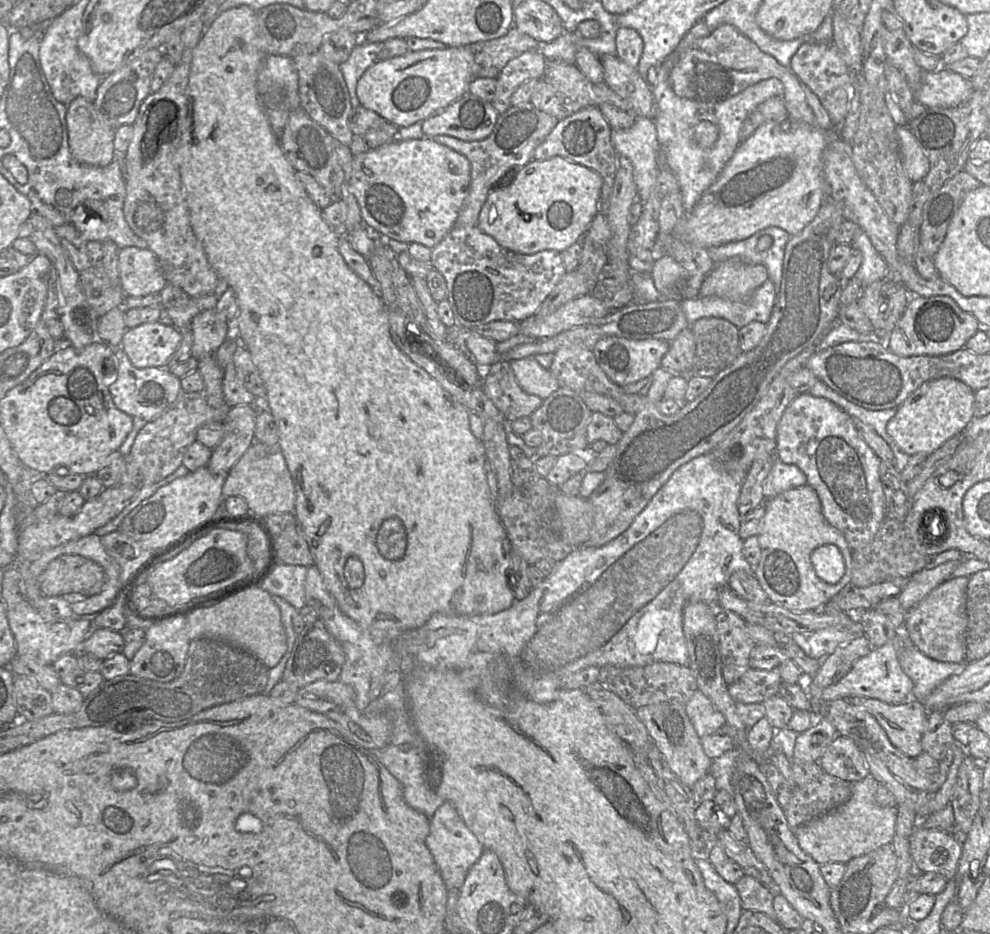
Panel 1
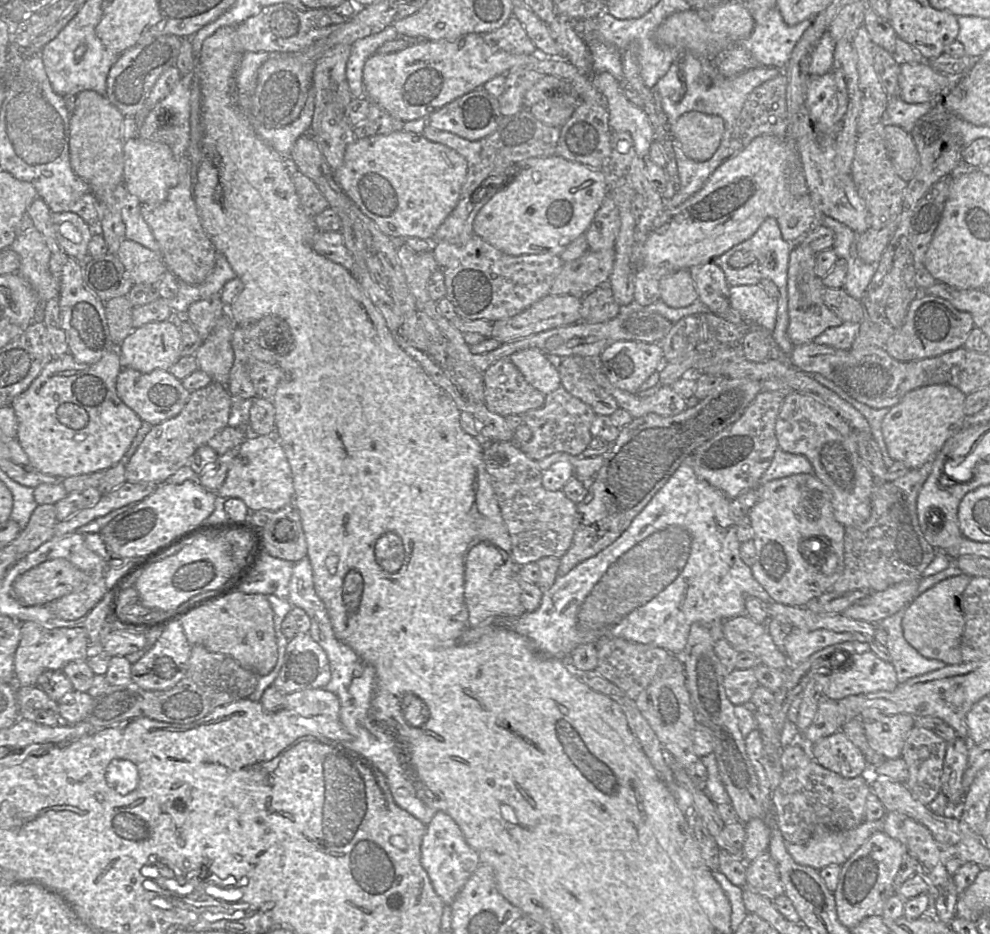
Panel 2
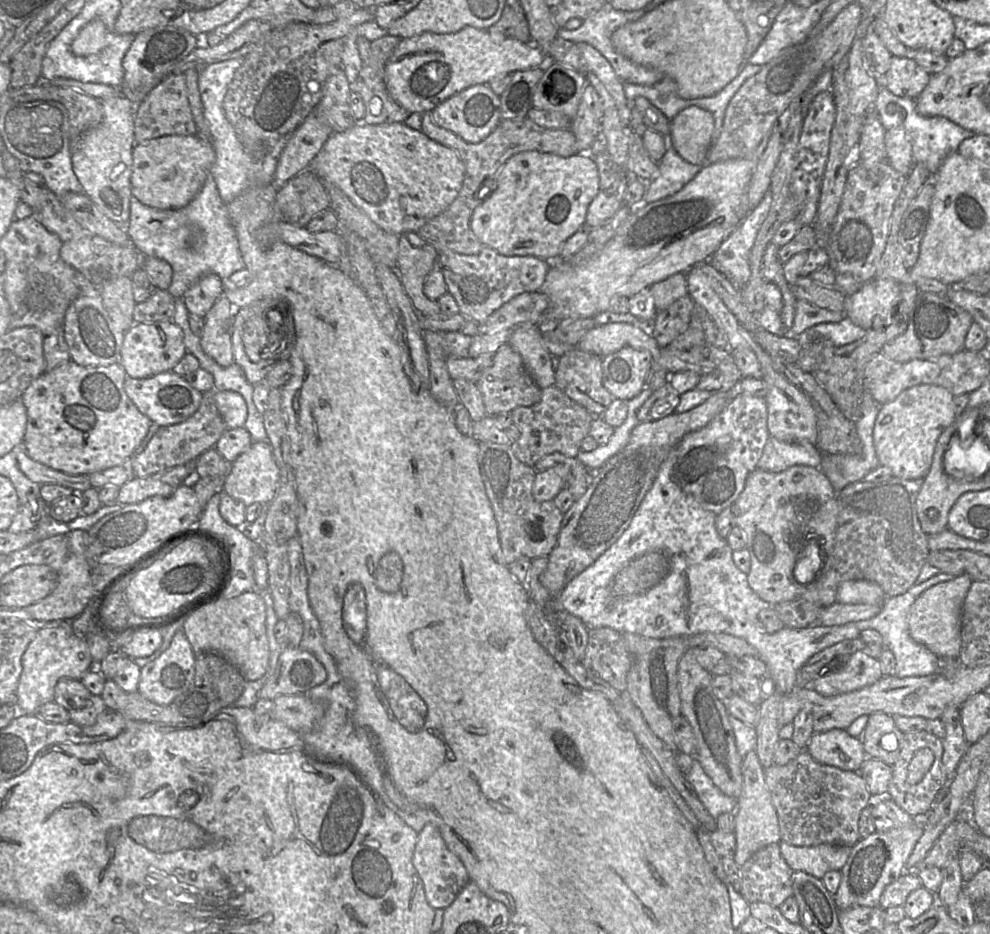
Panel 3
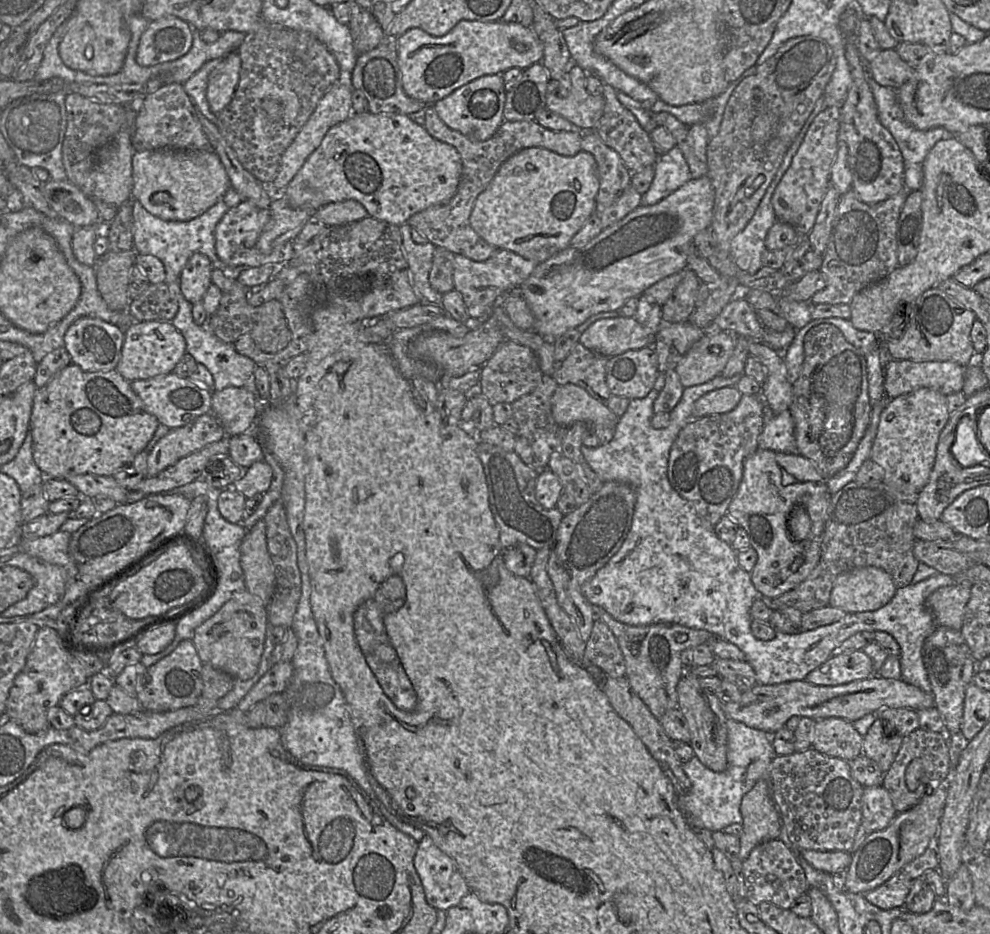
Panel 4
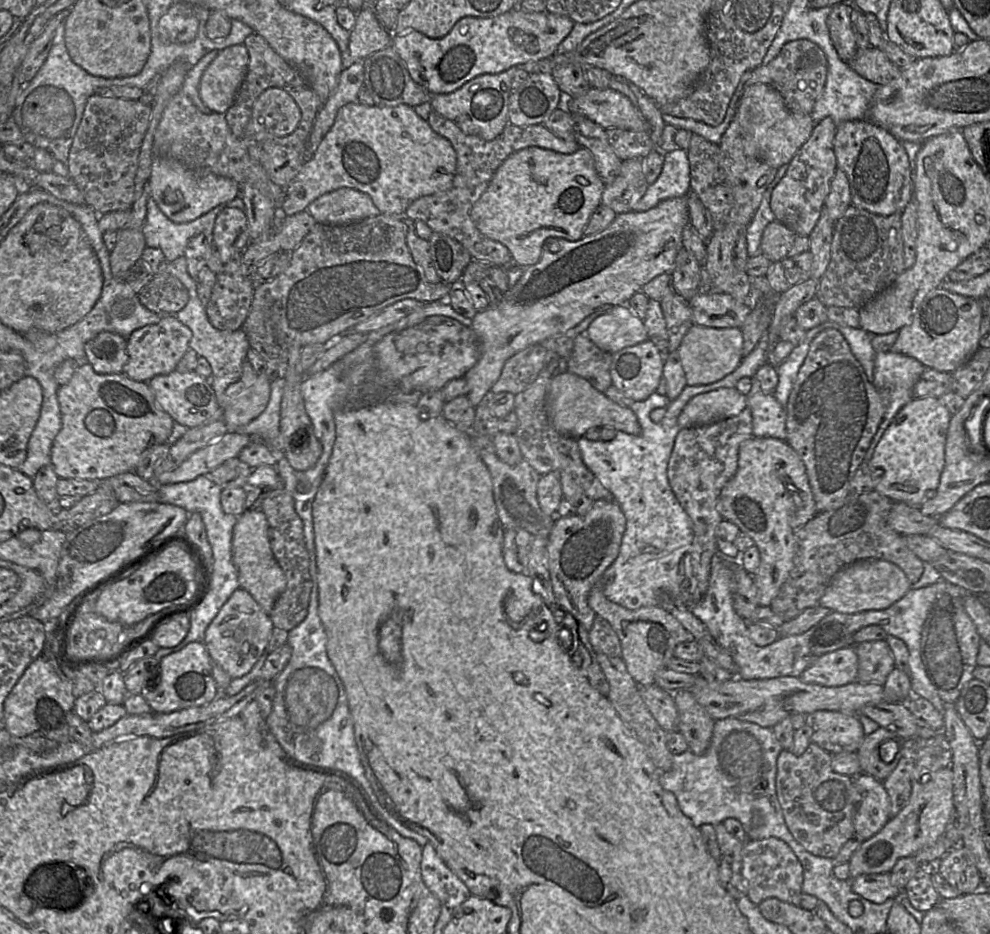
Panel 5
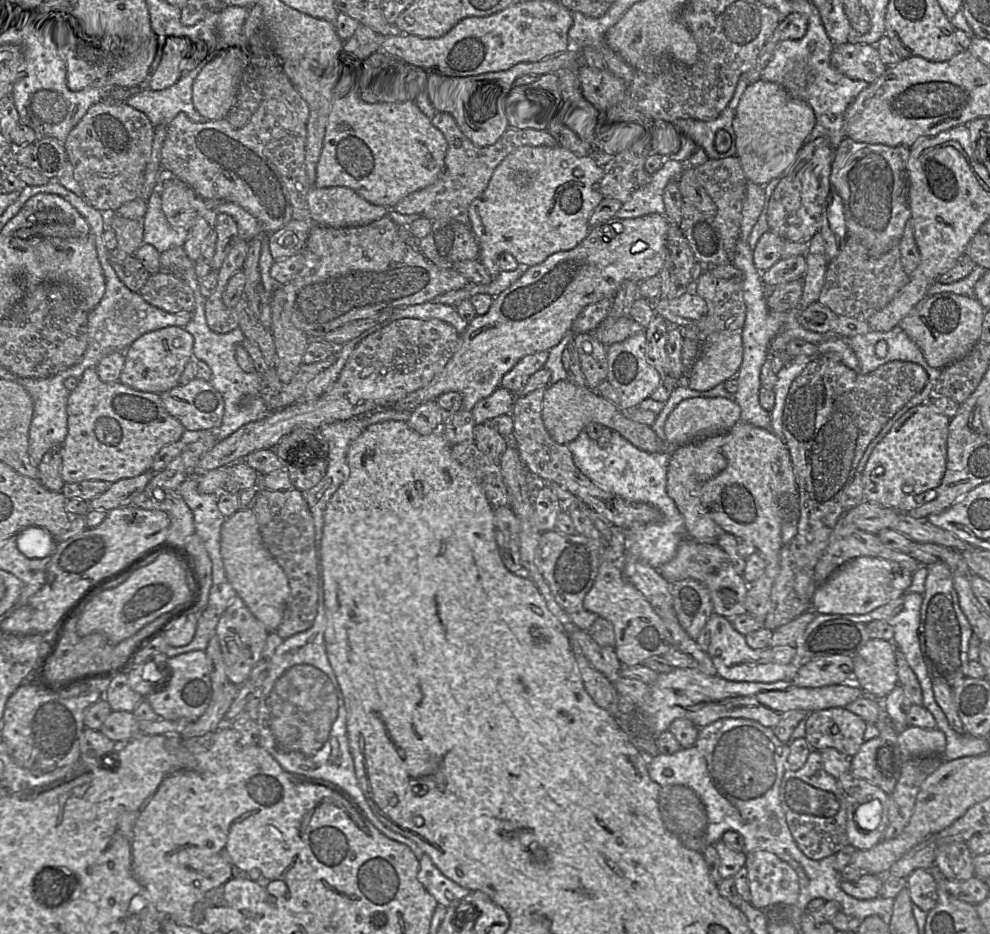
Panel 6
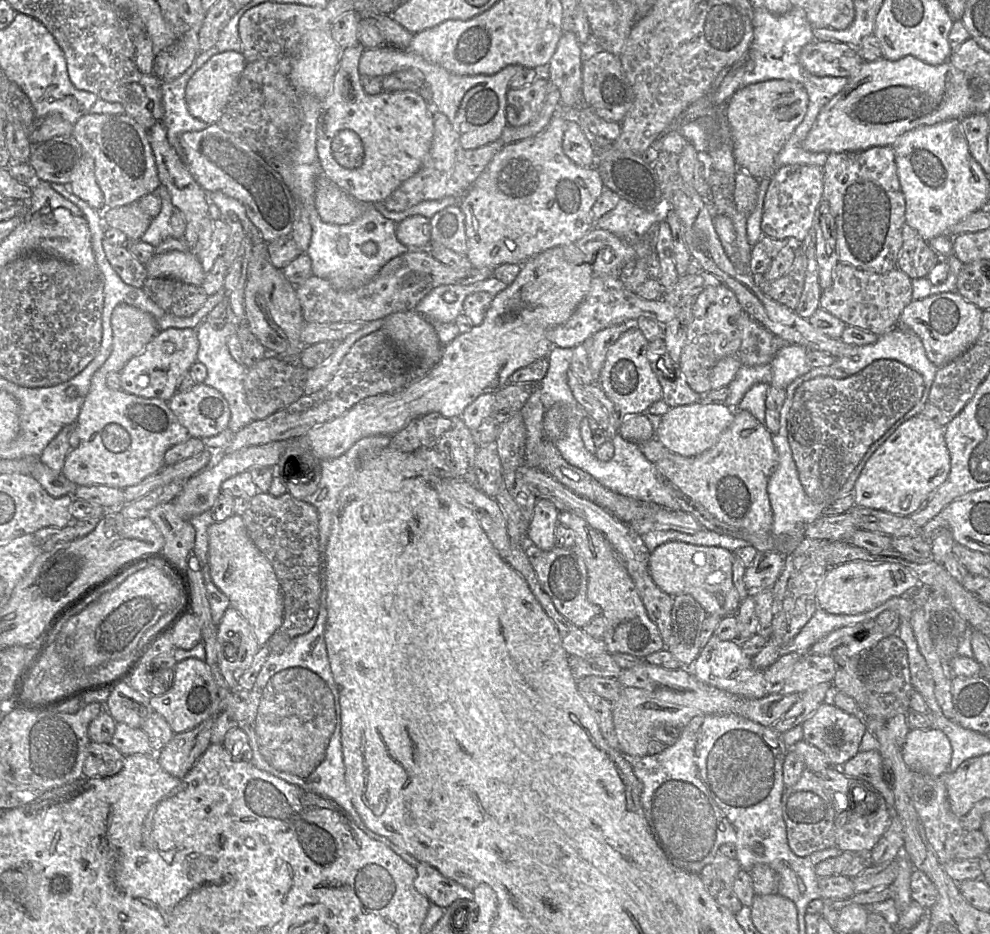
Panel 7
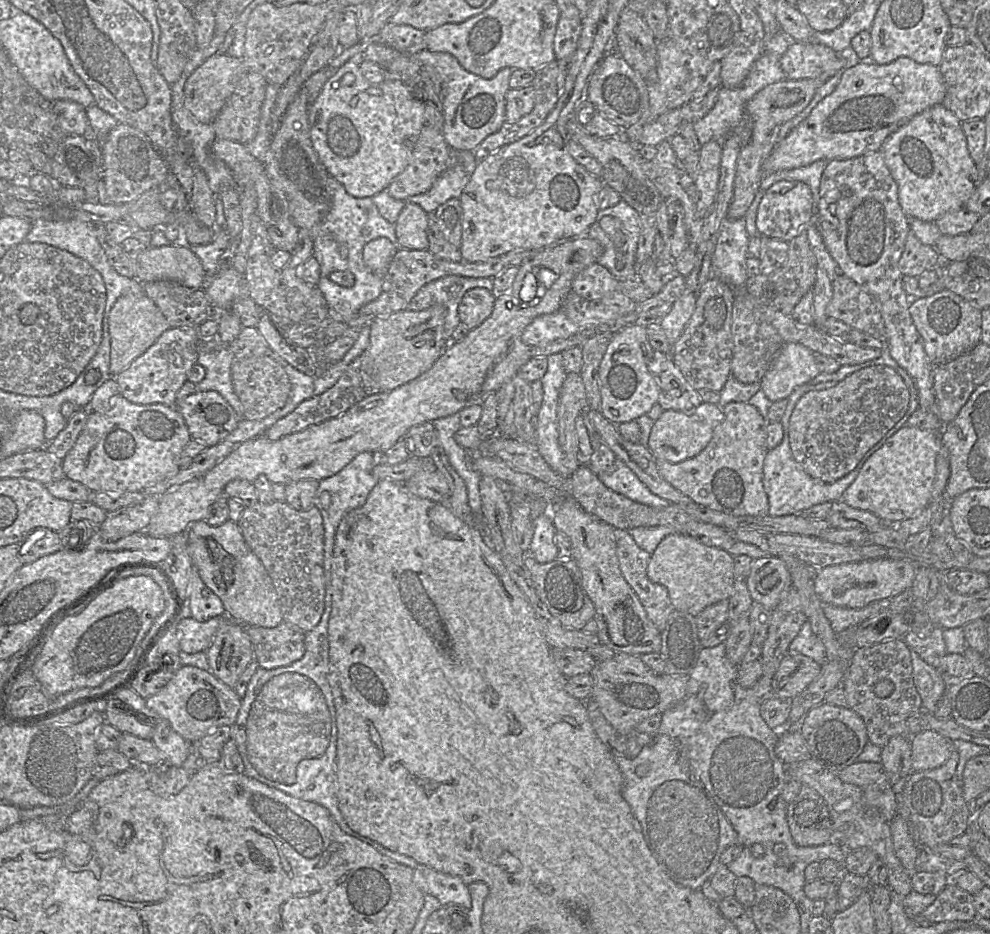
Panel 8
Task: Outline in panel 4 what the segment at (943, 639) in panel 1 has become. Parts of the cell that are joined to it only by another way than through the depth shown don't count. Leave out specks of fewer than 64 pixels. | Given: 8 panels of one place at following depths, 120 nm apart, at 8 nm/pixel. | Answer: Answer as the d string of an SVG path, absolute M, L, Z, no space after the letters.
M955 583L938 588L926 598L925 607L937 626L961 630L971 587L970 584Z

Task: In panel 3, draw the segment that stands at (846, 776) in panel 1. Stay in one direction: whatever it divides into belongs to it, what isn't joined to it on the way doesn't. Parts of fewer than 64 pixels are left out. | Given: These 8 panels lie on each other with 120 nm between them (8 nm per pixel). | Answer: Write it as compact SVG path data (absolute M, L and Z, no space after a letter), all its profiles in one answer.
M836 728L814 733L808 742L807 752L820 764L853 772L859 772L868 757L860 738Z

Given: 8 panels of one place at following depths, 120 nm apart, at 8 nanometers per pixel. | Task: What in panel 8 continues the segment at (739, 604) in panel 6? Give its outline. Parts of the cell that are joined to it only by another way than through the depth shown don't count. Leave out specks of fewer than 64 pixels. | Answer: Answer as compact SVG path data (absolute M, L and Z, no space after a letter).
M675 533L662 539L651 554L647 575L664 586L674 609L696 616L707 606L729 599L733 593L733 556L724 549L707 546L688 534Z

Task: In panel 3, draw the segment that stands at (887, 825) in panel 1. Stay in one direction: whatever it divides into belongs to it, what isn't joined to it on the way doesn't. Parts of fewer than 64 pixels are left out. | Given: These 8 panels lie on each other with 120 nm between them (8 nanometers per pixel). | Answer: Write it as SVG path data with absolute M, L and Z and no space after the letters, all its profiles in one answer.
M784 841L778 844L782 857L793 871L803 871L818 879L828 871L841 871L852 848L832 844L799 847Z

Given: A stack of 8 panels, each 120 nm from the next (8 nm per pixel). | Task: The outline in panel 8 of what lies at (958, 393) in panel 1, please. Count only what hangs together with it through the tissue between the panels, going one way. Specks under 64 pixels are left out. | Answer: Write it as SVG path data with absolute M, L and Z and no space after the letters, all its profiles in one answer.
M904 425L865 461L856 479L843 492L841 501L853 508L875 514L884 523L898 524L902 520L915 516L928 505L930 500L936 475L936 456L941 445L937 431Z

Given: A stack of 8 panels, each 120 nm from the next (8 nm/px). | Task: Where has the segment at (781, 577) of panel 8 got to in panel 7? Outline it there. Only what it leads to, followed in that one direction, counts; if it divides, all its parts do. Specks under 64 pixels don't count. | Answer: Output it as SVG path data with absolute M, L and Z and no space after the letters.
M757 551L751 565L746 568L744 583L750 593L772 588L784 566L784 556L775 551Z

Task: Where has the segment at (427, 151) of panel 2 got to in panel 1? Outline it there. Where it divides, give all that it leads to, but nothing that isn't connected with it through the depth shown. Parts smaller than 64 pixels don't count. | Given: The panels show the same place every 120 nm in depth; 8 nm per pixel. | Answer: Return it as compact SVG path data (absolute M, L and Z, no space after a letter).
M430 137L394 139L353 157L350 178L352 193L361 211L363 224L383 239L417 242L434 248L452 229L470 185L470 162L461 153Z

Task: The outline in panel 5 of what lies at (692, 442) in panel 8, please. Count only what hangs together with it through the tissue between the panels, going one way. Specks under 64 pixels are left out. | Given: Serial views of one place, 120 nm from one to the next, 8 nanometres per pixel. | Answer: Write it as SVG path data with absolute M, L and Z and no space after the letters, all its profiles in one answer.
M719 388L689 400L678 417L678 425L690 428L738 415L747 406L746 396L734 388Z

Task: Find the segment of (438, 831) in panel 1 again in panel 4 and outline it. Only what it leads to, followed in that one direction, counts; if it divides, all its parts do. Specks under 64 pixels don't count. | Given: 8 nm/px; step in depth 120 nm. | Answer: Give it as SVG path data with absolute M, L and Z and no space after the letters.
M425 835L418 843L413 862L425 899L436 910L446 912L470 892L454 860L442 852L430 836Z

